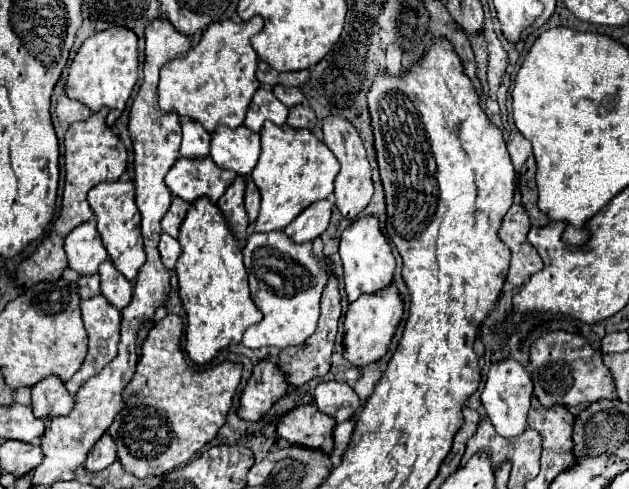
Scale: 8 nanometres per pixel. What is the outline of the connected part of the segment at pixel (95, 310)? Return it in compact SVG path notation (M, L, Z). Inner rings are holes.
M102 295L98 297L92 297L88 301L82 301L80 303L80 309L82 309L82 321L84 321L84 327L88 331L88 355L84 359L84 367L70 379L66 381L66 387L70 393L78 393L78 389L88 381L92 379L94 375L98 375L118 353L118 343L120 343L120 311L116 311L116 307Z

